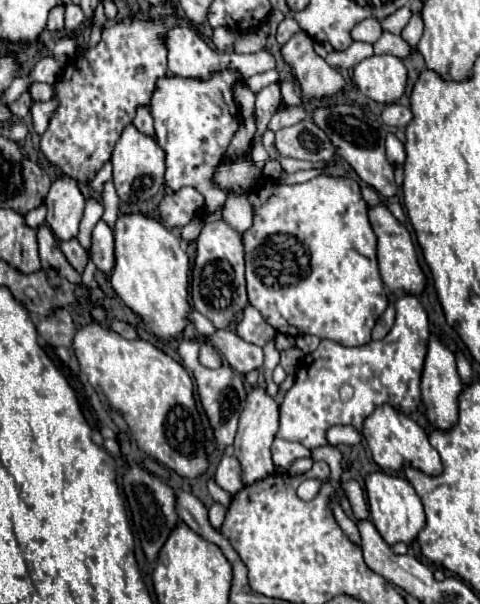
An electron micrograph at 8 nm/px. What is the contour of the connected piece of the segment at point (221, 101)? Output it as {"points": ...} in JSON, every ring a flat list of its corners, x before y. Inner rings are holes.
{"points":[[221,72,215,74,211,80,201,82,201,80,183,80,179,76,167,76,163,80,159,80,159,88,153,92,151,96,151,114,155,118,155,134,157,134,157,144,163,148,165,152,165,184,171,190,179,190,184,186,193,186,197,190,201,190,205,194,207,202,204,218,207,218,207,212,217,212,217,216,222,218,224,203,228,198,228,194,213,186,213,174,215,174,215,166,221,162,231,136,235,134,235,130,239,128,241,116,237,110,237,104,233,100,233,84,239,82,241,76,235,72]]}

